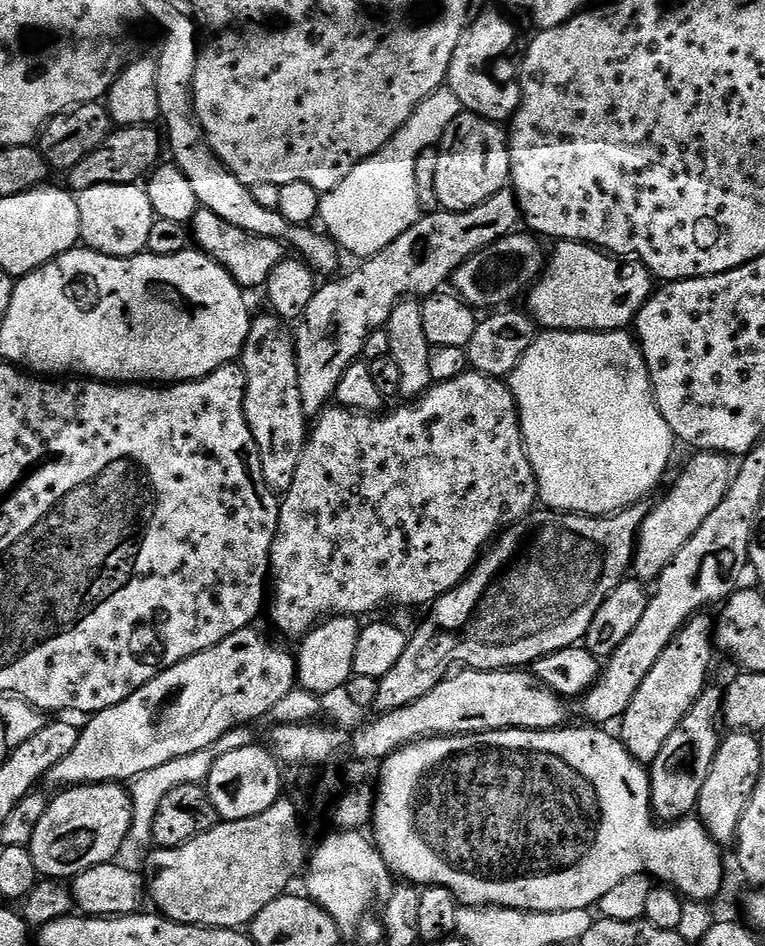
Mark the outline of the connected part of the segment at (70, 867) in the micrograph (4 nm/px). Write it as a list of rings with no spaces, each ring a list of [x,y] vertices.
[[[115,784],[68,786],[61,796],[48,801],[42,822],[34,826],[32,841],[26,845],[41,877],[67,881],[99,864],[117,859],[120,847],[129,843],[132,831],[132,797],[127,787]]]

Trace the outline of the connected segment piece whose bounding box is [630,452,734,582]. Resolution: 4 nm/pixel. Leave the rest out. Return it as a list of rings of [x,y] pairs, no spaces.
[[[696,452],[693,460],[680,472],[672,489],[655,505],[649,507],[646,522],[642,522],[632,553],[631,575],[641,582],[654,582],[674,562],[674,554],[698,534],[698,526],[710,518],[710,514],[726,498],[732,484],[734,464],[721,452]]]

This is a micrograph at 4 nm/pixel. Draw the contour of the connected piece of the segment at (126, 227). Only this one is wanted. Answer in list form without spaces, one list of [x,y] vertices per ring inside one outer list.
[[[107,184],[106,186],[90,186],[90,190],[82,190],[76,196],[78,202],[78,218],[80,219],[80,238],[85,248],[93,248],[107,256],[139,256],[145,251],[150,238],[150,226],[158,219],[150,206],[147,187],[140,184]]]

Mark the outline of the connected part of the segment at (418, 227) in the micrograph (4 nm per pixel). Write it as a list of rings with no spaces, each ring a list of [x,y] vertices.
[[[511,187],[503,188],[482,206],[465,212],[429,212],[421,215],[406,234],[394,238],[386,250],[367,257],[361,268],[341,280],[321,283],[306,314],[294,328],[298,394],[305,417],[315,418],[333,403],[338,382],[350,365],[363,357],[366,338],[387,325],[394,306],[409,298],[427,298],[443,289],[473,254],[495,240],[513,235],[521,223],[520,204]]]

